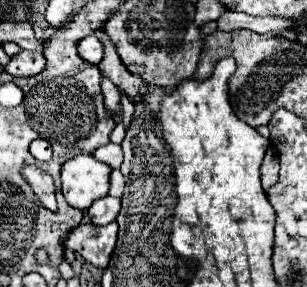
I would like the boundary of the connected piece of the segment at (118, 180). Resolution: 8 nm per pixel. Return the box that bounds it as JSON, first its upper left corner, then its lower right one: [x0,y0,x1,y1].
[110,169,124,197]

